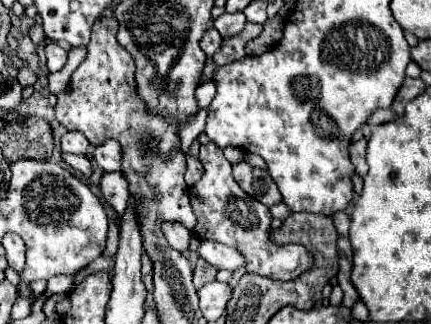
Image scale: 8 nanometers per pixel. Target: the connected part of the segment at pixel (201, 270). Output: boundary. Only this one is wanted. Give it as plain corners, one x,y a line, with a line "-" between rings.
198,258
198,260
196,260
196,266
194,266
194,286
198,288
198,286
204,286
206,282
214,280
216,272
218,272
218,270
214,270
214,266
210,266
206,260

